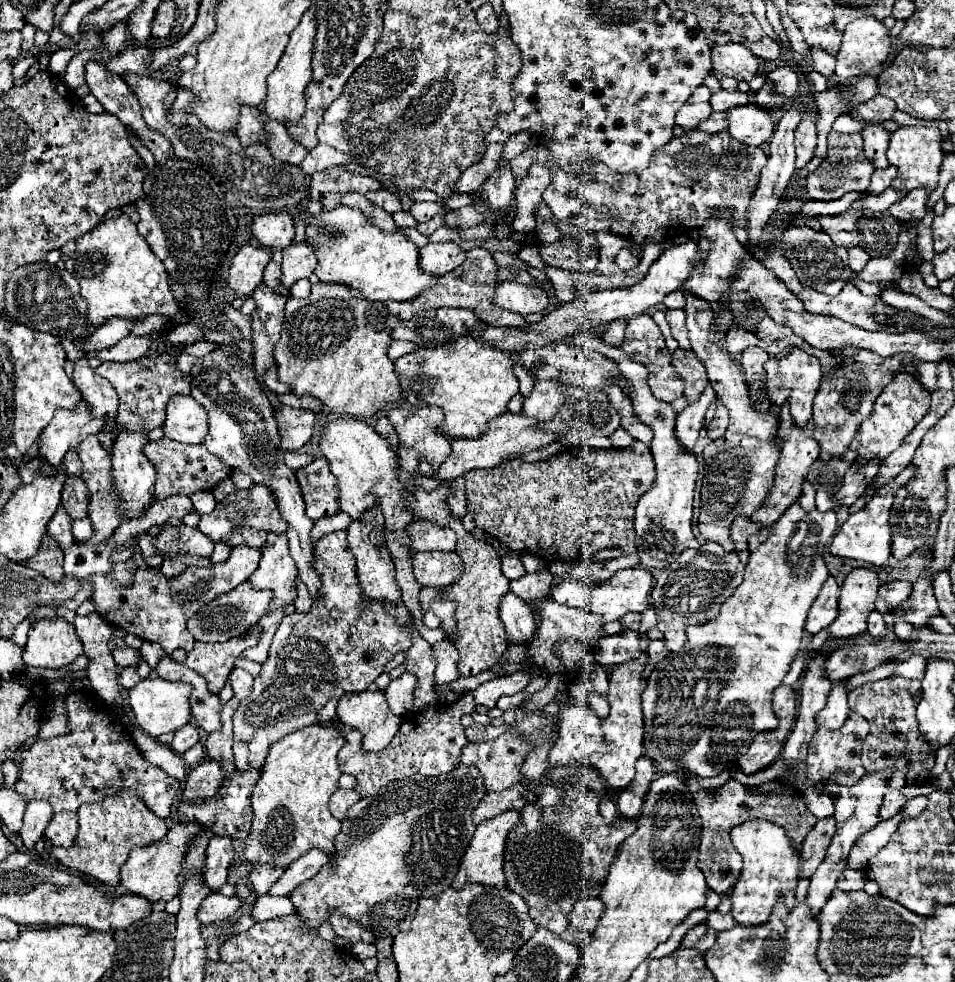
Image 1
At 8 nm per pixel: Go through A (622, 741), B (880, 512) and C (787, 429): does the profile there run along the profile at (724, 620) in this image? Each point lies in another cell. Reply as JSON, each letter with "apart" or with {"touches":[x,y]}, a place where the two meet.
{"A":{"touches":[642,717]},"B":{"touches":[831,540]},"C":{"touches":[781,516]}}

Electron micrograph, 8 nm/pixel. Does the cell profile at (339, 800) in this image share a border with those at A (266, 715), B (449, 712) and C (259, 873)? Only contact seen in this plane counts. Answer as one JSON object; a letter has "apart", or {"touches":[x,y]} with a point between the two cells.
{"A":"apart","B":{"touches":[358,792]},"C":"apart"}

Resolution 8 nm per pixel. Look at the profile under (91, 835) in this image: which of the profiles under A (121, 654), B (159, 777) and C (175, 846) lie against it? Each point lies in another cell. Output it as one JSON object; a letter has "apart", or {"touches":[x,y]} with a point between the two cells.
{"A":"apart","B":{"touches":[103,800]},"C":{"touches":[137,846]}}

